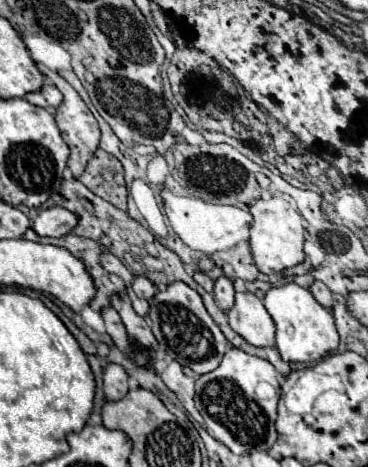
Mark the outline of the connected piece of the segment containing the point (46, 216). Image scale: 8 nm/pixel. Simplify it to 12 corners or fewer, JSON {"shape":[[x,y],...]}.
{"shape":[[63,207],[43,209],[33,219],[41,237],[63,237],[77,215]]}

